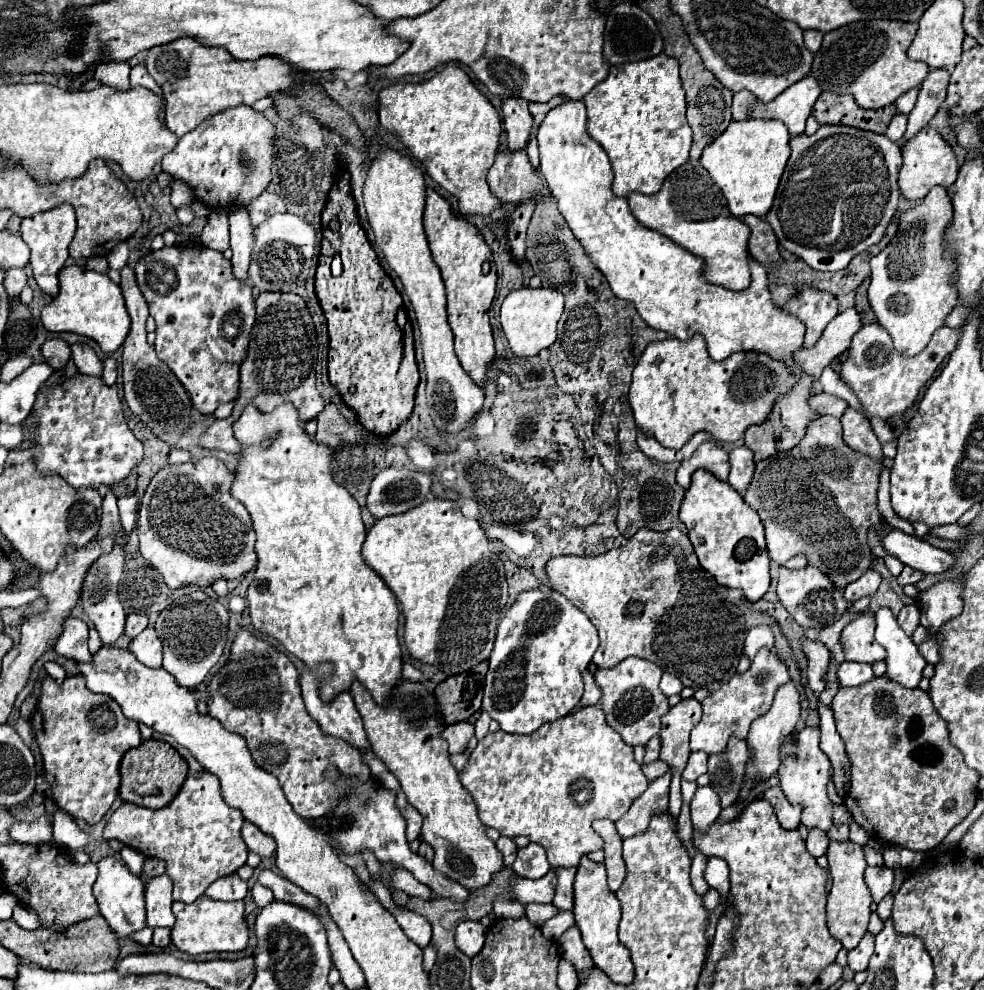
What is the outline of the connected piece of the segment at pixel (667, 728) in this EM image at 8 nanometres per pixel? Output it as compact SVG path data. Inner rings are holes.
M688 698L678 702L674 708L668 710L662 722L660 730L660 740L662 740L662 750L660 750L660 760L668 762L672 766L672 780L669 794L669 812L675 820L678 819L682 806L681 776L684 764L690 754L688 738L690 730L700 722L702 716L702 706L698 700Z

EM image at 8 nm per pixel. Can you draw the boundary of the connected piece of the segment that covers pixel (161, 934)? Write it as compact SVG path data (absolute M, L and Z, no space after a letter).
M156 928L154 930L154 940L152 940L154 946L158 948L168 948L172 944L172 938L170 938L170 928Z

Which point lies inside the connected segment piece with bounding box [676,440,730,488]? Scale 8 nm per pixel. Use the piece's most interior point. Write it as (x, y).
(710, 456)

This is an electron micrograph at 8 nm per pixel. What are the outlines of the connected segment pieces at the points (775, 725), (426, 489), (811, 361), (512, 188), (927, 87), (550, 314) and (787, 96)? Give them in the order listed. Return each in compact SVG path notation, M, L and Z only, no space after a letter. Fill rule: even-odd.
M788 682L788 684L782 684L774 696L774 702L770 706L770 710L760 716L758 720L754 720L752 728L750 728L750 734L748 734L748 746L754 750L754 758L748 762L748 768L746 768L746 782L744 782L744 792L740 794L740 800L744 800L750 790L752 790L752 784L758 780L766 780L770 778L778 766L780 766L780 746L784 742L784 738L794 730L794 726L798 724L800 720L800 694L794 686L794 682Z
M384 468L370 486L366 508L376 516L408 512L432 498L432 476L408 468Z
M854 308L840 312L824 330L820 340L812 348L804 348L794 354L794 360L800 362L802 370L814 378L820 378L820 372L842 352L850 348L852 336L862 328L860 316Z
M502 152L488 172L488 186L502 202L524 204L546 190L538 170L532 168L526 152Z
M930 70L922 84L918 102L914 110L908 114L908 128L902 142L908 142L912 136L916 136L916 132L920 132L920 128L926 128L928 122L934 118L934 114L938 112L946 98L948 78L950 78L948 70Z
M520 288L510 292L500 308L500 324L514 354L536 356L540 350L550 348L556 340L556 326L562 316L562 310L564 296L554 288Z
M806 76L800 84L792 84L788 92L782 92L776 100L762 104L760 100L754 102L748 116L750 118L774 118L782 120L790 132L790 136L804 134L806 118L812 112L814 102L820 96L820 86L816 84L814 76Z

